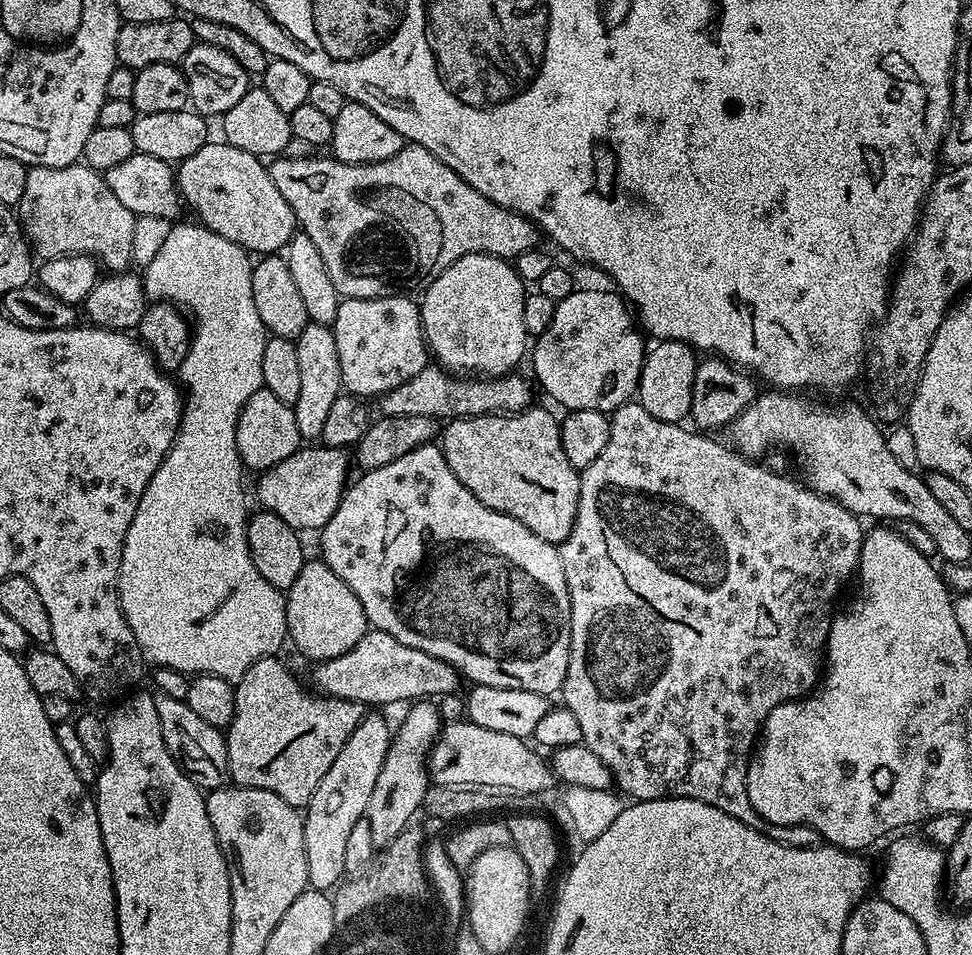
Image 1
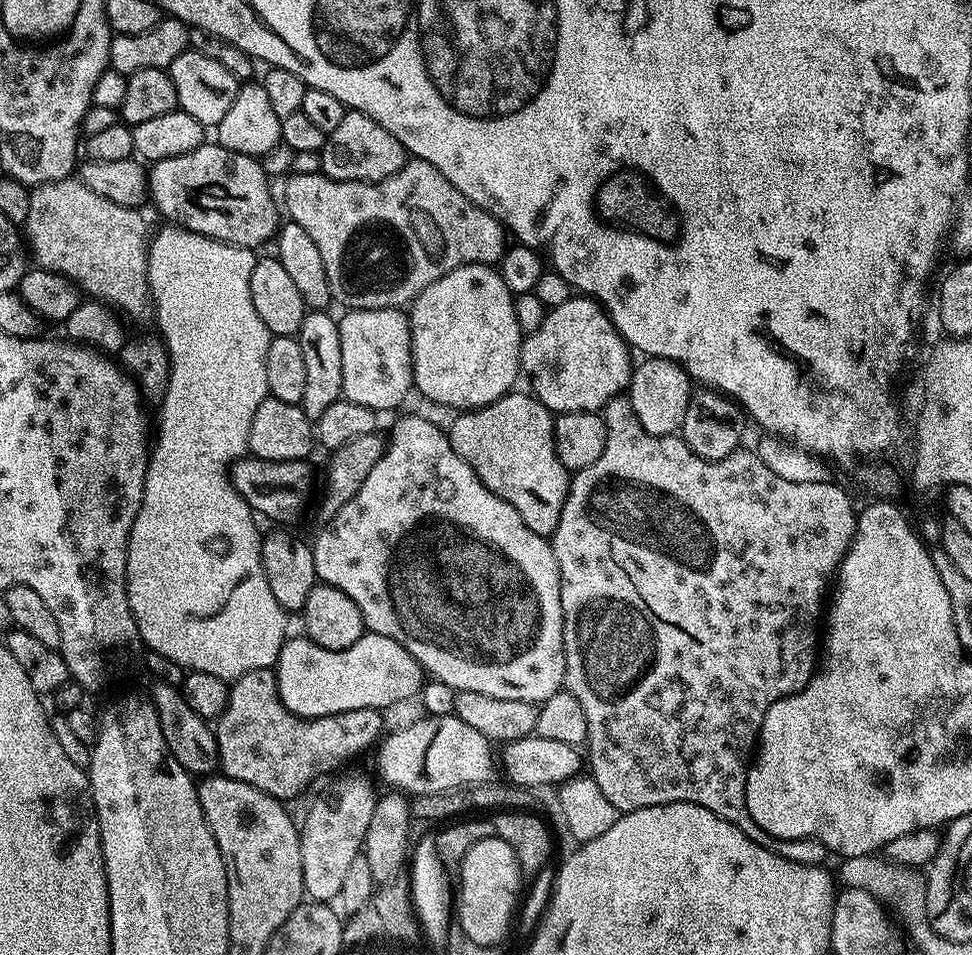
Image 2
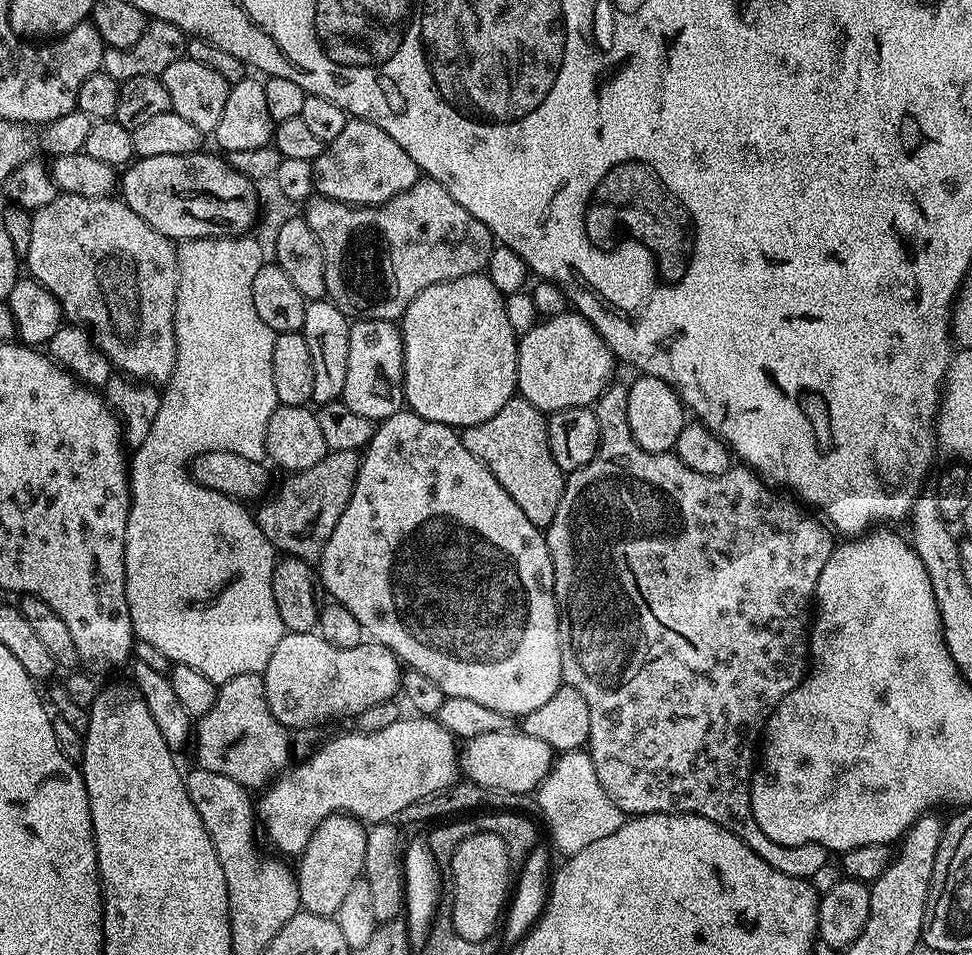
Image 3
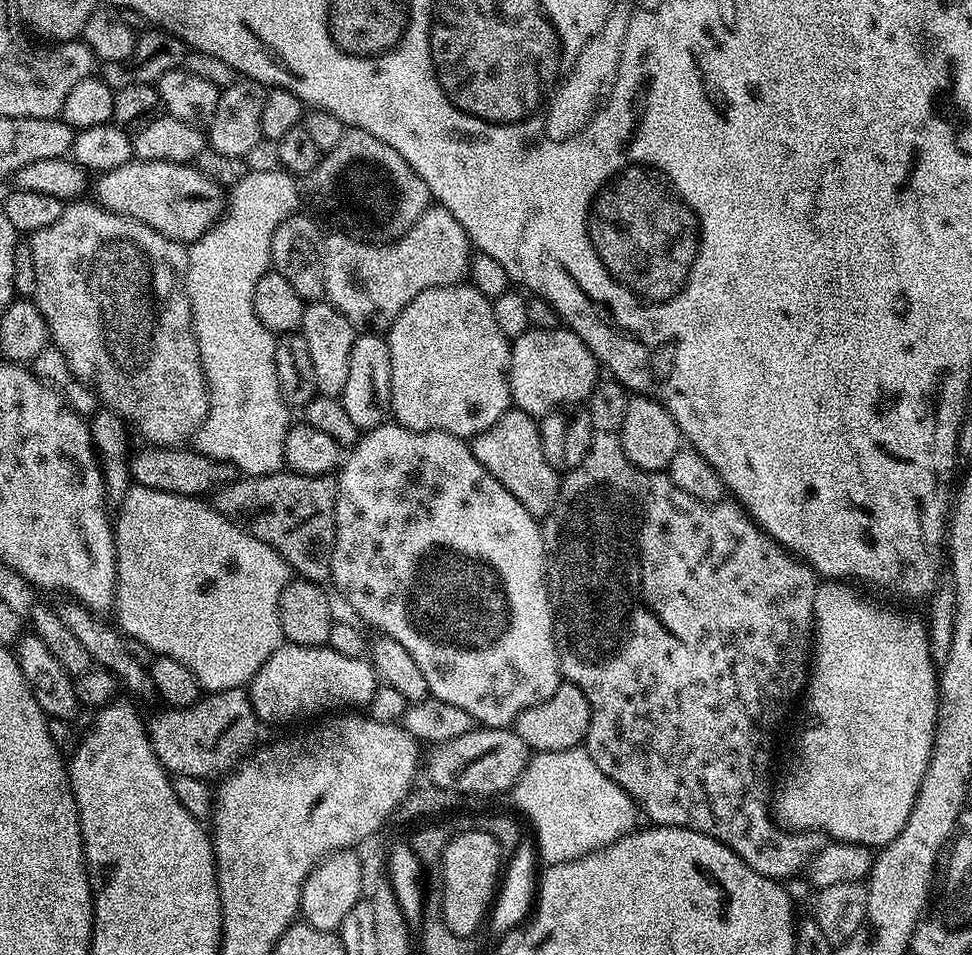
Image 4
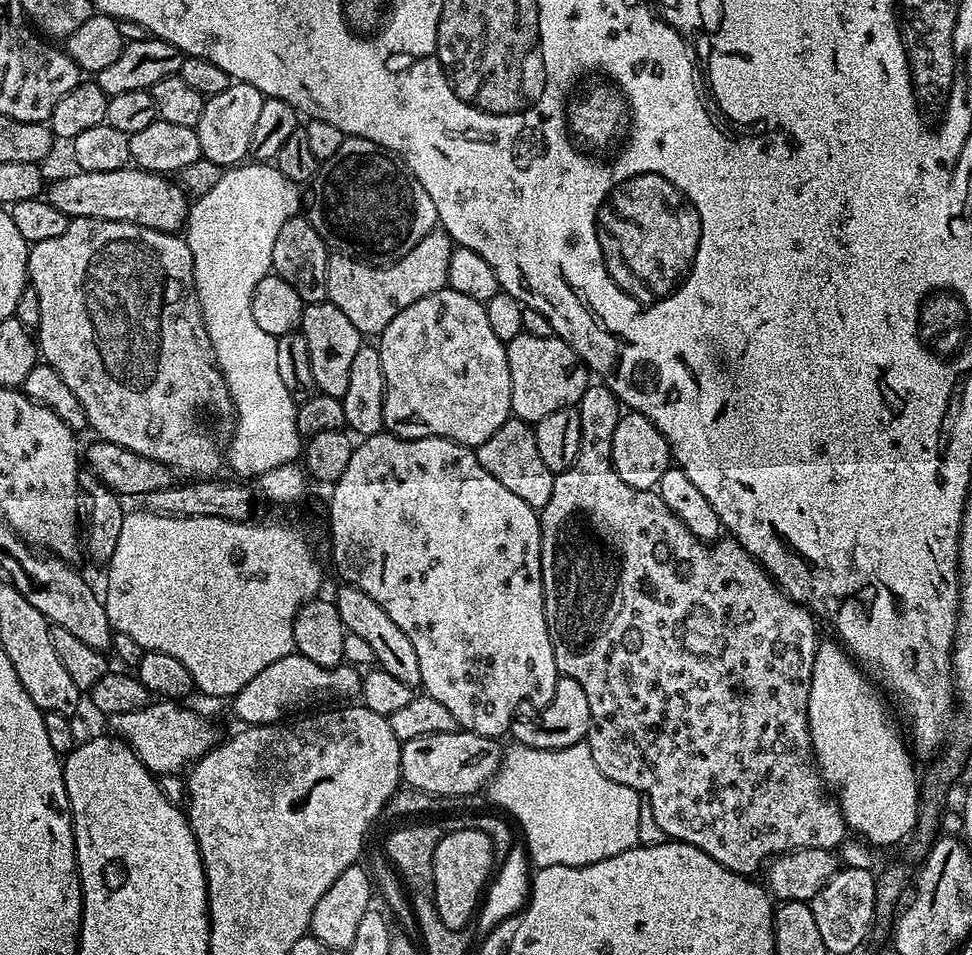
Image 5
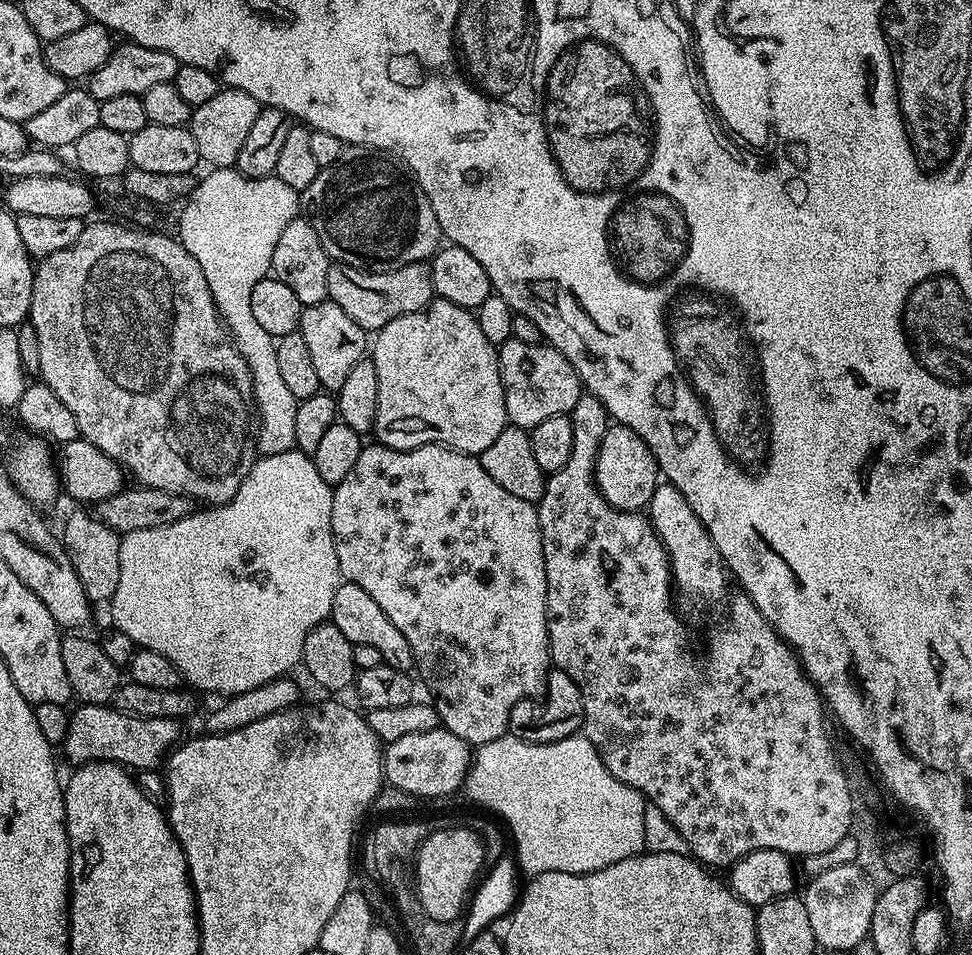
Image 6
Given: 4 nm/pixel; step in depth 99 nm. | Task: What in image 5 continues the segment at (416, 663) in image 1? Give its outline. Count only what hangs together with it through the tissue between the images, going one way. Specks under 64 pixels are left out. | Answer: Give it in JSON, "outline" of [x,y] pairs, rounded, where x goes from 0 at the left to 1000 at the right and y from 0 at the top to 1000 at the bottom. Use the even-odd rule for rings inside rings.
{"outline":[[[301,685],[278,693],[274,702],[269,702],[262,710],[257,710],[244,729],[238,730],[239,746],[251,760],[264,758],[287,758],[295,746],[303,741],[313,741],[316,737],[325,737],[328,733],[342,733],[345,729],[366,729],[370,724],[371,705],[362,697],[332,699],[319,689]]]}

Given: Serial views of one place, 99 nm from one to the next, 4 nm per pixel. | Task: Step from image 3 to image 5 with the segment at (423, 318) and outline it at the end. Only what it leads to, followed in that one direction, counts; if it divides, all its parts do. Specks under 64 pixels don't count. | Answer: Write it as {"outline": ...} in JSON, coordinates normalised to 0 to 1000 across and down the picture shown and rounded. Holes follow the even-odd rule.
{"outline":[[[460,299],[453,302],[447,308],[438,308],[438,312],[430,312],[418,325],[414,325],[397,341],[397,346],[389,353],[389,363],[393,375],[393,392],[395,393],[395,447],[405,457],[412,457],[416,461],[429,461],[439,457],[454,457],[460,461],[466,461],[472,465],[478,465],[480,469],[490,470],[493,465],[500,463],[512,446],[516,446],[527,436],[527,418],[525,417],[525,383],[523,382],[523,366],[508,350],[504,336],[500,334],[498,319],[488,312],[479,312],[479,308],[471,308],[471,304]]]}

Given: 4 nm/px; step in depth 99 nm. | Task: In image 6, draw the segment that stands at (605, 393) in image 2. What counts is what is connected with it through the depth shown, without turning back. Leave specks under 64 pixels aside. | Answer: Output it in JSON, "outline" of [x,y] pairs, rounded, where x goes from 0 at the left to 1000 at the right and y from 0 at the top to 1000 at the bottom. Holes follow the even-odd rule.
{"outline":[[[526,355],[513,361],[512,368],[524,445],[545,450],[562,438],[582,436],[591,429],[599,413],[597,394],[574,365],[563,358],[542,360]]]}

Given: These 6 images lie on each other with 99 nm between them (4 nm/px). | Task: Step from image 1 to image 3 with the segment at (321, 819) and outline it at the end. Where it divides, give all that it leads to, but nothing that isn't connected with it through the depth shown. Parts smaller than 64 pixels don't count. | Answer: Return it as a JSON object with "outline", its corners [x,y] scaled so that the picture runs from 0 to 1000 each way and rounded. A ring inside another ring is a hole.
{"outline":[[[353,850],[336,854],[325,866],[319,882],[315,882],[313,891],[307,897],[309,906],[302,909],[312,954],[345,960],[353,940],[364,928],[364,924],[371,920],[378,876],[379,867],[366,855],[355,854]]]}

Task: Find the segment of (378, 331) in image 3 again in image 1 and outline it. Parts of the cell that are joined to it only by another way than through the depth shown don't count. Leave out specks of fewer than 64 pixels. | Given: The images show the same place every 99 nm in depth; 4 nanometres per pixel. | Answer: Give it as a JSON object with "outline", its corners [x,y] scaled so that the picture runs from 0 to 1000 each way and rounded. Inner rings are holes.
{"outline":[[[420,308],[393,312],[351,313],[348,333],[340,340],[348,362],[350,401],[355,412],[390,417],[441,384],[432,319]]]}

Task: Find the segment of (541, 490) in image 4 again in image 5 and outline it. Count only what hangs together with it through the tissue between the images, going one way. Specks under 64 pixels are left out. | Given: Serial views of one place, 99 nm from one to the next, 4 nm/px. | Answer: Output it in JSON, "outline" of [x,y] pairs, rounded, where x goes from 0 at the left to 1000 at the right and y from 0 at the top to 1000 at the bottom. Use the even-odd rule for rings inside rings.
{"outline":[[[524,438],[488,472],[492,484],[496,484],[496,488],[500,492],[504,492],[504,496],[508,496],[508,501],[512,501],[512,505],[516,505],[516,509],[521,509],[521,513],[533,517],[533,521],[537,521],[537,526],[541,526],[541,530],[555,534],[562,530],[562,526],[566,526],[566,517],[570,513],[572,501],[553,475],[551,453],[544,441]]]}

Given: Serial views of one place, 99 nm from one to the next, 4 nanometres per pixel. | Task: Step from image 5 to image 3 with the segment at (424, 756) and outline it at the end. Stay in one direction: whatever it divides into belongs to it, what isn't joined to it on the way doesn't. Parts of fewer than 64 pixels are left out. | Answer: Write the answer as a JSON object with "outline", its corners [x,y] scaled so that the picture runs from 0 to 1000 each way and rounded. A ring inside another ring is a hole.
{"outline":[[[520,764],[517,766],[505,766],[504,769],[492,769],[492,773],[476,776],[471,787],[471,808],[480,820],[491,821],[500,827],[516,827],[521,831],[550,830],[551,826],[562,815],[562,810],[568,805],[570,788],[562,777],[555,773],[545,773],[538,764]]]}

